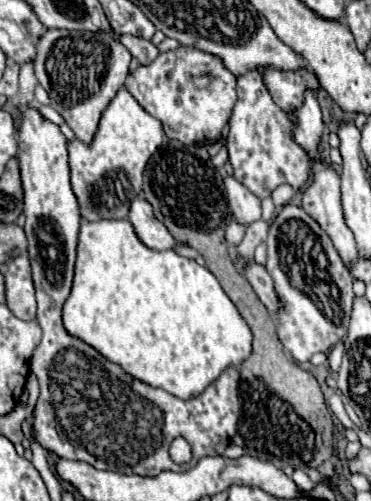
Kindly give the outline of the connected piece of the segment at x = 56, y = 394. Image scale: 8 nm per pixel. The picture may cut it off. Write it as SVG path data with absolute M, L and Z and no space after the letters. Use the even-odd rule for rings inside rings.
M26 107L20 115L20 127L18 127L18 163L20 163L20 173L22 173L22 187L24 187L24 215L26 215L26 225L24 225L24 231L26 231L26 237L28 237L28 253L30 253L30 263L32 263L32 277L34 277L34 287L36 287L36 301L38 301L38 323L42 327L42 341L38 343L38 347L34 349L34 355L30 359L30 371L36 373L38 381L40 381L40 399L34 407L34 413L32 413L32 433L34 437L38 439L38 443L56 453L60 459L70 459L70 461L86 461L90 463L92 467L96 469L108 469L108 471L118 471L118 473L126 473L126 475L144 475L144 477L154 477L158 475L160 471L186 471L190 467L194 467L198 463L198 459L202 457L208 457L208 455L222 455L224 449L228 447L230 439L234 437L234 433L237 433L239 419L242 415L242 403L239 397L239 384L240 384L240 373L234 369L234 367L226 367L222 371L222 375L210 383L198 397L192 397L192 399L178 399L170 393L166 393L164 389L156 389L156 387L150 387L138 379L134 379L132 375L124 373L116 363L108 361L106 357L102 357L94 347L86 345L84 341L72 337L66 333L64 325L62 325L62 305L64 301L68 299L70 295L70 287L72 287L72 275L74 275L74 261L76 261L76 243L78 243L78 227L80 227L80 209L78 209L78 203L76 203L76 197L72 193L72 187L70 187L70 167L68 167L68 151L66 151L66 137L62 135L60 127L46 121L40 111L36 107ZM174 437L184 437L190 447L192 447L192 461L184 463L184 465L176 465L170 455L168 455L168 447L172 443Z

